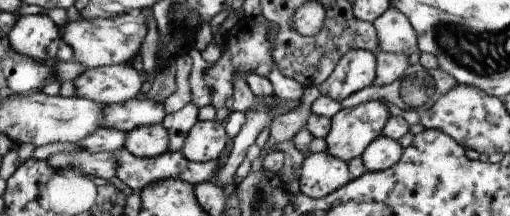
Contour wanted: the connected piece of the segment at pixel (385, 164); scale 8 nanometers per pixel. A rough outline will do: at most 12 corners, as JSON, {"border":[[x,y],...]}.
{"border":[[379,135],[360,154],[364,169],[382,171],[402,155],[396,140]]}

